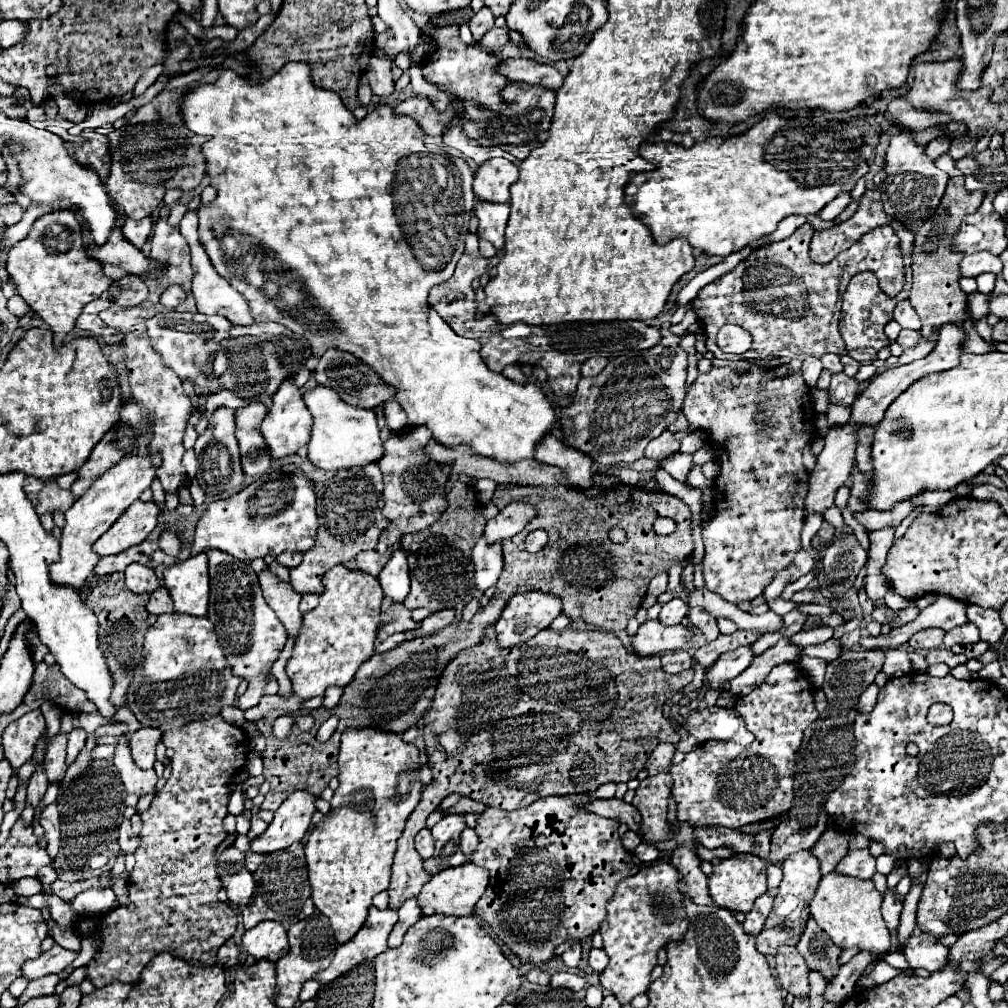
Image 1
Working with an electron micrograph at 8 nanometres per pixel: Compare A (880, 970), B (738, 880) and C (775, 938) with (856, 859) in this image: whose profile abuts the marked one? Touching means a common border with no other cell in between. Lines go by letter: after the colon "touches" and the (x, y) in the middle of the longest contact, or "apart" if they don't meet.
A: apart
B: apart
C: apart

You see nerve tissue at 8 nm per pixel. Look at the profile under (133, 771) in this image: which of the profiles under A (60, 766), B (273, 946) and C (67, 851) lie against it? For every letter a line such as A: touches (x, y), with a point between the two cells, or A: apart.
A: apart
B: apart
C: touches (119, 776)

